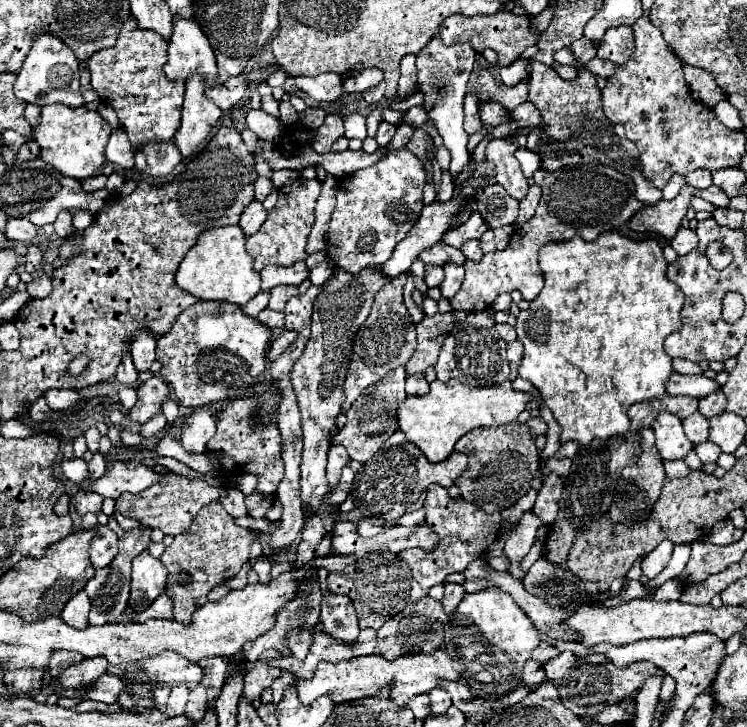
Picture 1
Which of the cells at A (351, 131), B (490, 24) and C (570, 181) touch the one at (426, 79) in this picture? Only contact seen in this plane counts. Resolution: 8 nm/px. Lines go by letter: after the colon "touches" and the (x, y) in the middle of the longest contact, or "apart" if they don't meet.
A: apart
B: touches (456, 43)
C: apart

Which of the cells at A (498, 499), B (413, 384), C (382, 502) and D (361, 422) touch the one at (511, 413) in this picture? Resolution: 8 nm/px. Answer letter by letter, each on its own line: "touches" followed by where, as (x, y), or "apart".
A: touches (482, 426)
B: touches (421, 394)
C: touches (424, 454)
D: touches (395, 412)

